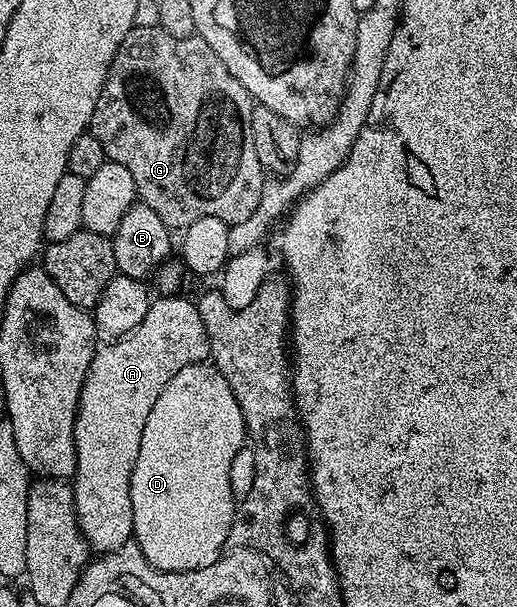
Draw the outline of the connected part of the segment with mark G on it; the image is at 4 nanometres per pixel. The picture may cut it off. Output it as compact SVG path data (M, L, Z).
M134 26L109 65L89 134L101 141L110 162L129 169L138 202L149 205L169 229L193 225L197 217L221 217L229 225L244 223L257 209L265 182L250 129L252 108L251 94L198 35L173 37L160 27Z

